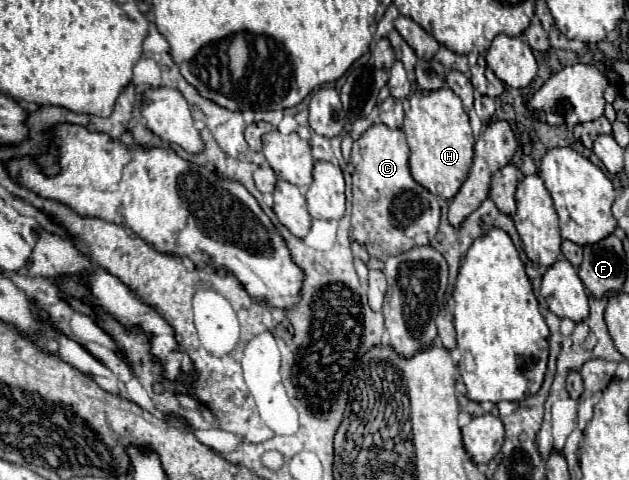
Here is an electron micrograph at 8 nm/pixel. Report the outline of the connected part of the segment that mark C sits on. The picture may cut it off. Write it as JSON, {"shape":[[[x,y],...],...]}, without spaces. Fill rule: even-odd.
{"shape":[[[383,123],[371,125],[357,141],[353,141],[351,163],[355,167],[351,237],[365,245],[371,257],[381,261],[411,251],[413,247],[429,245],[439,227],[439,197],[411,177],[405,133]]]}

